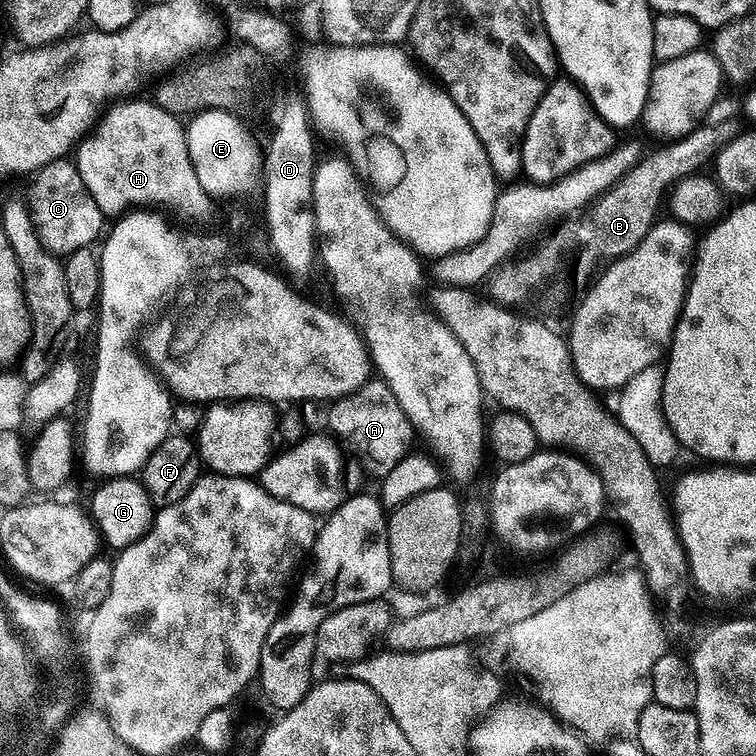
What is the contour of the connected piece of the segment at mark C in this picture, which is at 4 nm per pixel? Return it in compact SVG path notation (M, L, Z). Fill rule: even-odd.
M71 159L55 160L42 166L31 180L32 186L26 195L28 210L41 242L57 257L69 256L79 248L92 248L101 239L106 217L100 211L98 202L94 202L90 190L86 190L86 182L82 182L82 174L78 174Z

